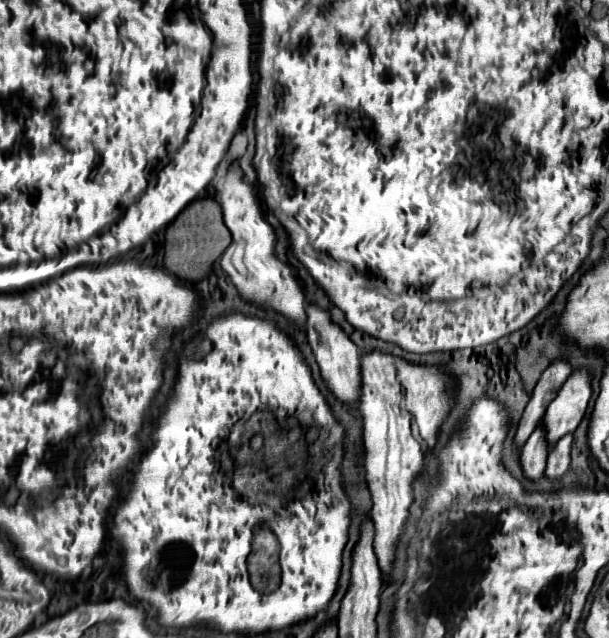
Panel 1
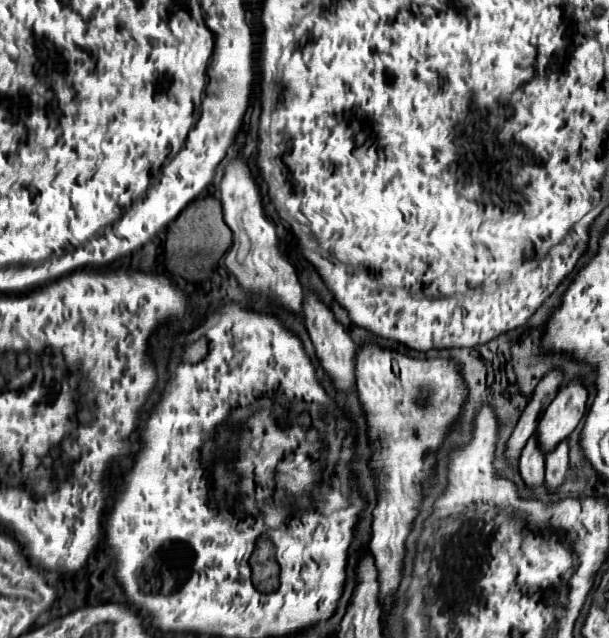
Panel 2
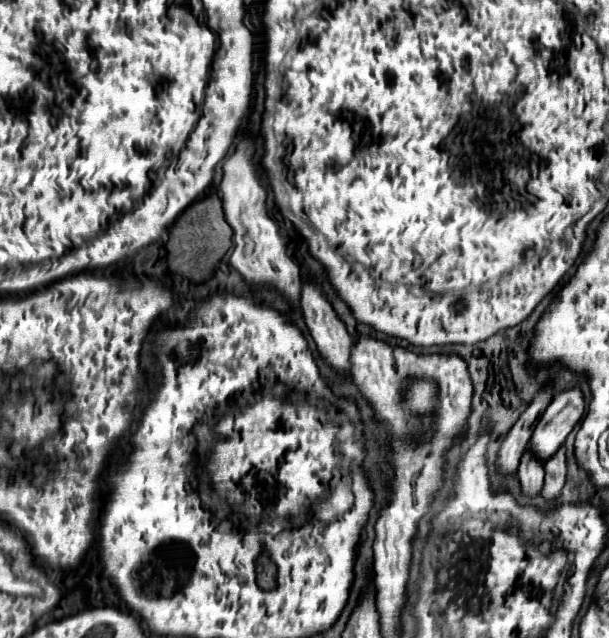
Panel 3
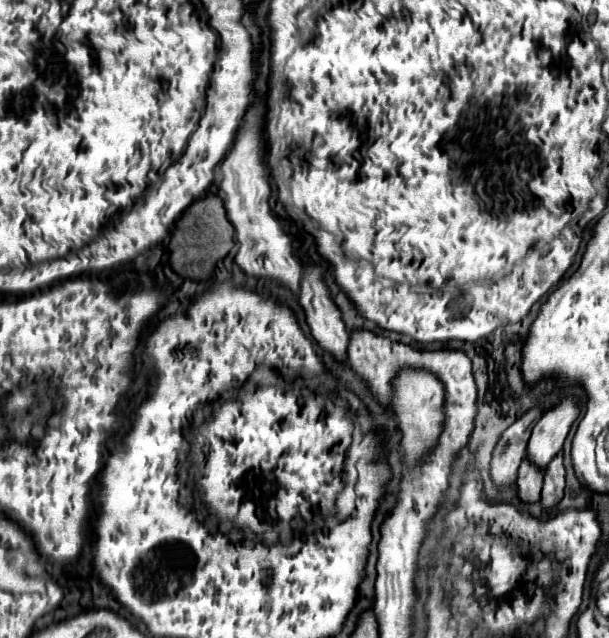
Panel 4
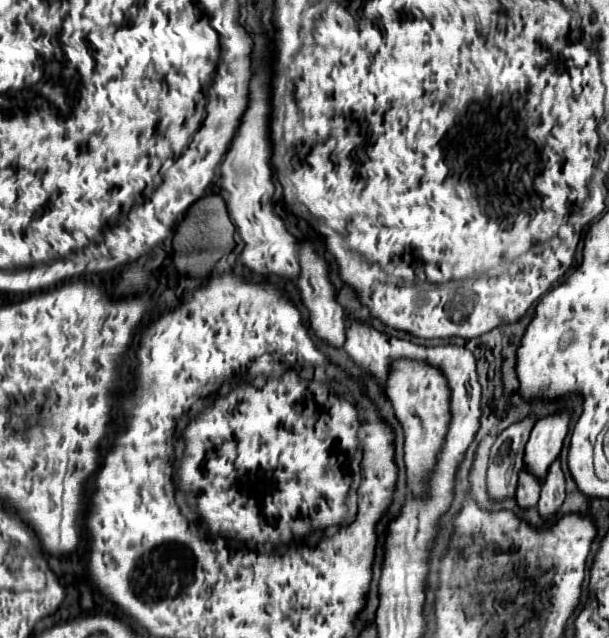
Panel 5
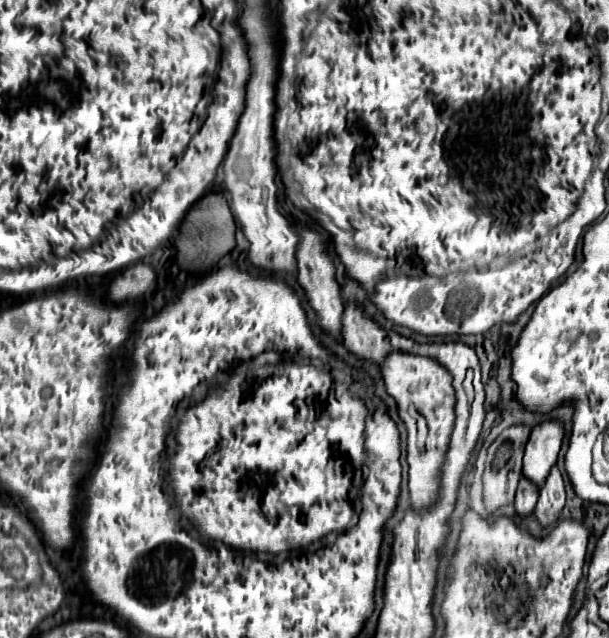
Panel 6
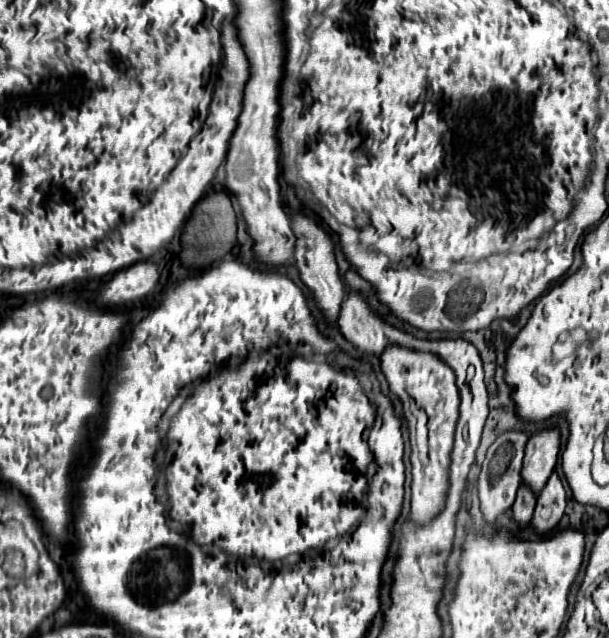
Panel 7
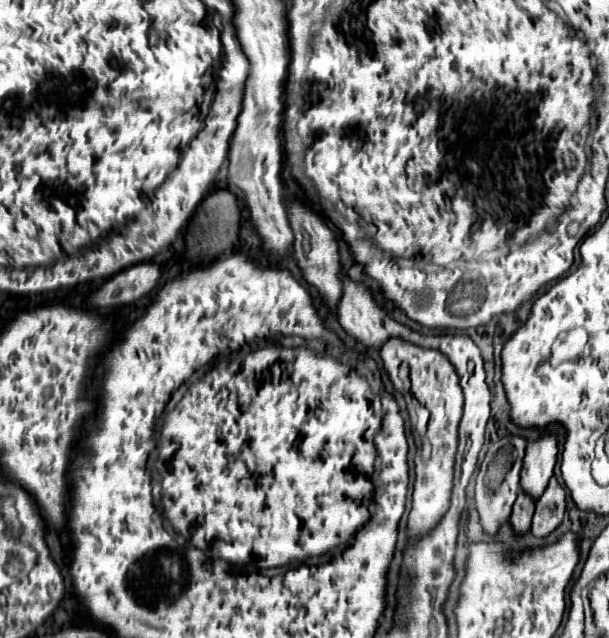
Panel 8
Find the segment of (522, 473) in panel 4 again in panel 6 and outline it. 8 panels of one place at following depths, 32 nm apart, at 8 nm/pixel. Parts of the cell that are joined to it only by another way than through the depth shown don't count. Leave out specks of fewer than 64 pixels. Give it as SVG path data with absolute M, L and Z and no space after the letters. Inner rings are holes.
M522 478L518 492L516 492L516 502L514 502L516 514L522 518L530 516L534 512L536 500L538 500L538 488L534 484L530 484L526 478Z

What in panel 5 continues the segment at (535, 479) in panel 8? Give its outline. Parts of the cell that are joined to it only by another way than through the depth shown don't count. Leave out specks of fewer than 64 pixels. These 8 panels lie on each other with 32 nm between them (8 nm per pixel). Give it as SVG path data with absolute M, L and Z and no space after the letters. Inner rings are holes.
M556 414L542 418L534 424L530 440L524 450L524 466L534 478L546 476L550 464L558 458L562 442L568 432L568 414Z

